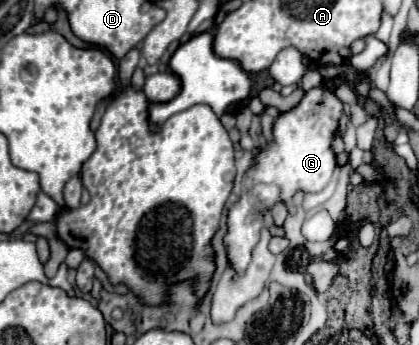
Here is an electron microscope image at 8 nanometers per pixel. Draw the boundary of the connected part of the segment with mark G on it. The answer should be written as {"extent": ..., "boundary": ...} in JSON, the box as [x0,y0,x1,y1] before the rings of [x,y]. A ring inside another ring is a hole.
{"extent":[225,81,343,273],"boundary":[[[325,81],[323,87],[311,89],[305,93],[301,103],[293,107],[289,113],[283,113],[281,119],[275,121],[273,135],[275,141],[263,147],[255,159],[255,167],[243,179],[243,195],[229,211],[229,231],[225,237],[225,245],[229,249],[229,261],[233,267],[243,273],[251,261],[251,251],[259,241],[259,229],[263,225],[263,211],[271,209],[275,201],[291,201],[293,193],[305,191],[315,193],[321,191],[337,163],[335,153],[331,151],[333,135],[339,127],[339,117],[343,113],[343,103],[331,91],[331,85]]]}

